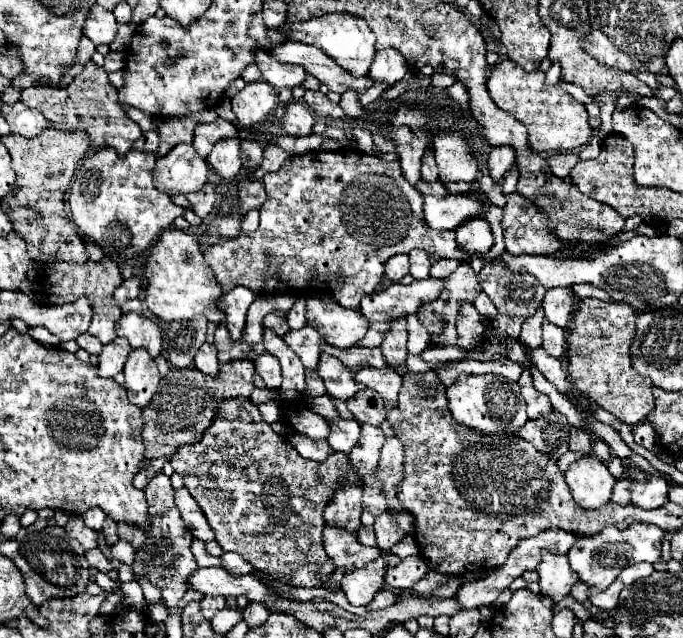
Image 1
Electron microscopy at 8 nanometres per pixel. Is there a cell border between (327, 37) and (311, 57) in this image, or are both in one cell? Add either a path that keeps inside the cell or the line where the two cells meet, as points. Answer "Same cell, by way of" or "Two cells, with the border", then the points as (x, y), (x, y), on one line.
Two cells, with the border (290, 40), (315, 45), (324, 54), (330, 56), (332, 60), (335, 60), (339, 67), (350, 72), (352, 76), (364, 77), (368, 75)

